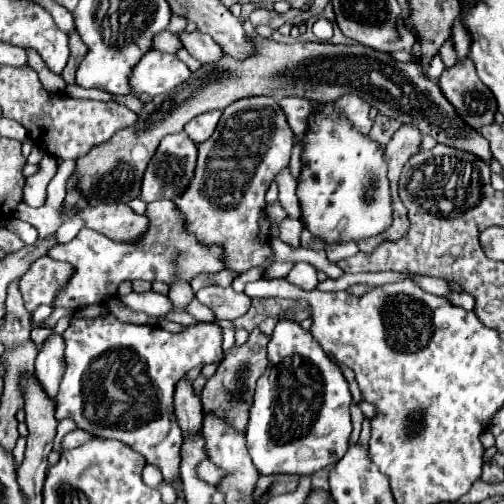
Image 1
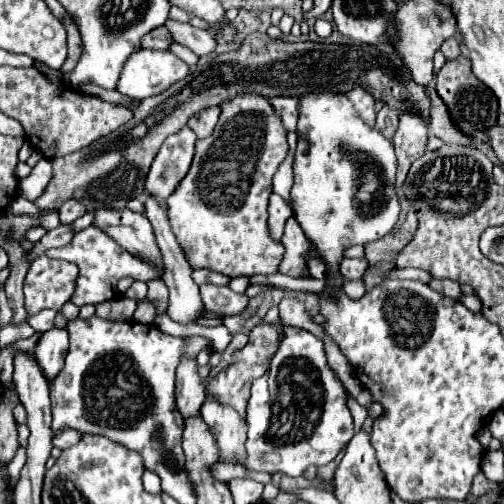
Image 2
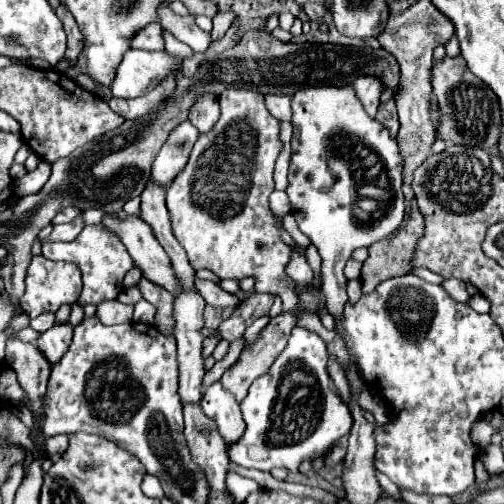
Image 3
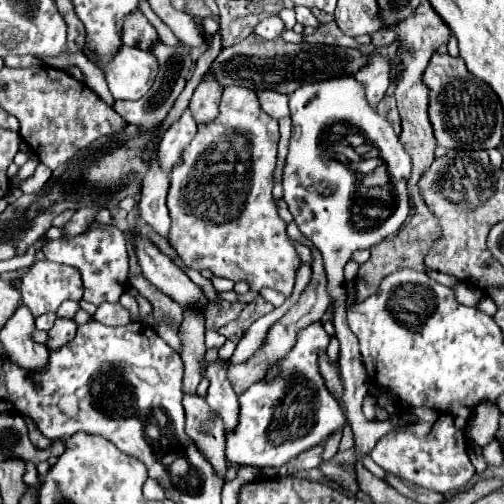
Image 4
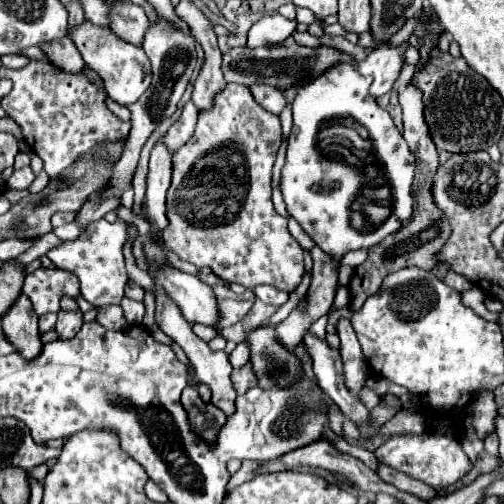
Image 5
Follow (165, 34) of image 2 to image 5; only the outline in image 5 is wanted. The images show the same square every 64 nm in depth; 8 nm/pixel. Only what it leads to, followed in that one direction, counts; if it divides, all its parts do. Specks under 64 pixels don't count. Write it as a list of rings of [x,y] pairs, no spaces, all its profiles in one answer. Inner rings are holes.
[[[120,2],[112,8],[110,20],[112,20],[112,30],[122,40],[128,40],[130,44],[142,46],[144,32],[148,30],[150,22],[140,6],[136,6],[132,2]]]

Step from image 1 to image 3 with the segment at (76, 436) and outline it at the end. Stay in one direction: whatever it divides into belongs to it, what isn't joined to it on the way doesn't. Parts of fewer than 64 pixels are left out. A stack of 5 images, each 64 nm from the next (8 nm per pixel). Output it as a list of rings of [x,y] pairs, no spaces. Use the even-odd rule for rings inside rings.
[[[52,436],[52,438],[48,438],[48,456],[50,454],[54,454],[54,452],[64,452],[66,448],[68,448],[68,444],[70,444],[70,436]]]

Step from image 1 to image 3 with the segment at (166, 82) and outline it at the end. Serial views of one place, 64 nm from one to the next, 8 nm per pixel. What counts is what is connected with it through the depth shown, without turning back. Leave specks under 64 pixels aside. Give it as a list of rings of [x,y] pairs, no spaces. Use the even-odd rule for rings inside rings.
[[[128,50],[118,74],[110,86],[116,98],[136,98],[148,94],[160,80],[182,74],[182,60],[168,52],[144,52]]]

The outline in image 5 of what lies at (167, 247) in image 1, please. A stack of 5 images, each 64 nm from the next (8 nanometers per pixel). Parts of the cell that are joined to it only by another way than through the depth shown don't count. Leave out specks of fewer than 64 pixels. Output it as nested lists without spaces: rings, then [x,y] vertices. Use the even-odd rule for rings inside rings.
[[[98,220],[91,222],[80,238],[60,244],[58,248],[52,248],[46,256],[64,270],[72,270],[80,278],[82,296],[96,308],[106,304],[120,304],[124,293],[124,286],[128,282],[125,266],[125,257],[122,254],[124,242],[126,242],[126,226],[122,222],[106,222]]]

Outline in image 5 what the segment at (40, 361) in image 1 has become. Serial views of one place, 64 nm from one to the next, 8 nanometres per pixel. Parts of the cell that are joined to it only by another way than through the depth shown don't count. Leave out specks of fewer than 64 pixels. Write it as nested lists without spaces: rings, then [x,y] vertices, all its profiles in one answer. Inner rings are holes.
[[[60,310],[54,332],[58,334],[60,340],[68,340],[76,336],[80,326],[82,326],[82,312],[62,312]]]

